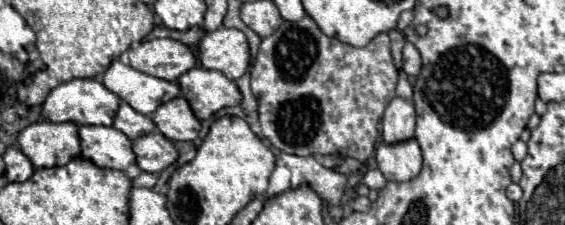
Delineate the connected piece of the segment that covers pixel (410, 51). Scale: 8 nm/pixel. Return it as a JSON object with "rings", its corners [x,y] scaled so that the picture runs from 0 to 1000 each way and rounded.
{"rings":[[[717,187],[717,213],[713,213],[713,311],[724,338],[738,338],[745,311],[745,249],[727,187]]]}

